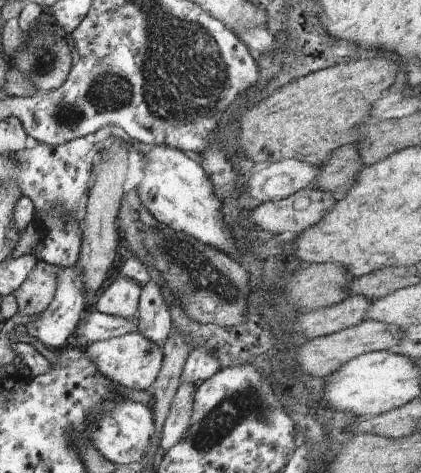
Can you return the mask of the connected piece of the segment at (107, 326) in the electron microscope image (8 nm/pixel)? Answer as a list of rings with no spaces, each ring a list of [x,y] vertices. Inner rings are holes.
[[[96,310],[90,314],[86,314],[82,318],[85,323],[77,327],[72,339],[84,337],[88,341],[97,342],[98,340],[109,340],[138,331],[139,317],[138,315],[131,318],[124,316],[115,316],[112,314],[102,313]]]

